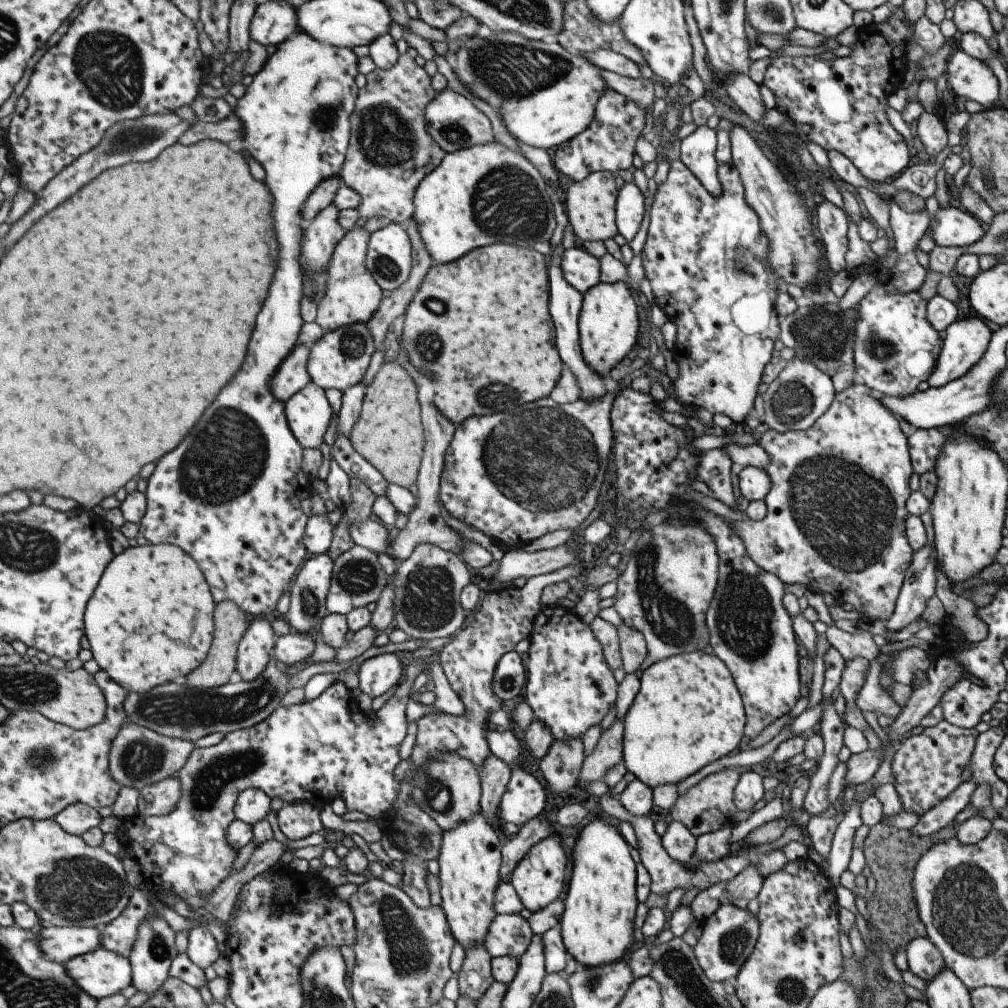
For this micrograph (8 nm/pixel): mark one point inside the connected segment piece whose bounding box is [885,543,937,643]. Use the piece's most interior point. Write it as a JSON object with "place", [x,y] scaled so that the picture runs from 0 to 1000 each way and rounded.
{"place":[912,574]}

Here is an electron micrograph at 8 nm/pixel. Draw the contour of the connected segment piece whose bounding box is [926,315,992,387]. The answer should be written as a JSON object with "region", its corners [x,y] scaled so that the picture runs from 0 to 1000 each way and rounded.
{"region":[[[966,313],[948,316],[941,321],[927,366],[919,377],[921,383],[933,384],[945,376],[955,373],[975,353],[983,332],[984,328],[971,313]]]}

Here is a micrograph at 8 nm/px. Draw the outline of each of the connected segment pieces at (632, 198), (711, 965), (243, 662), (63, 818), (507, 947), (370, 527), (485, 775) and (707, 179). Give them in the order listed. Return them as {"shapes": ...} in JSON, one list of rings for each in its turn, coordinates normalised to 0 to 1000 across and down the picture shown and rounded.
{"shapes":[[[[618,182],[611,192],[610,222],[612,230],[621,238],[625,239],[630,230],[634,228],[640,204],[638,203],[638,192],[628,182]]],[[[714,895],[711,902],[697,912],[695,917],[695,929],[687,940],[691,956],[704,974],[726,973],[749,938],[753,919],[750,907],[744,906],[741,901],[736,902],[725,896]]],[[[250,615],[234,645],[233,667],[239,676],[250,676],[264,662],[272,643],[271,626],[264,615]]],[[[72,797],[62,802],[54,813],[63,825],[79,830],[90,820],[96,820],[100,811],[93,802],[84,797]]],[[[515,906],[492,907],[478,938],[486,949],[514,950],[521,944],[528,929],[525,917]]],[[[371,513],[348,519],[345,529],[352,541],[359,542],[368,548],[378,550],[386,546],[384,527]]],[[[485,749],[473,762],[476,776],[476,809],[496,823],[493,802],[506,773],[506,762],[492,750]]],[[[695,124],[688,126],[686,132],[678,134],[674,148],[670,149],[670,155],[691,176],[699,189],[706,194],[712,194],[715,190],[710,175],[711,161],[708,157],[709,148],[709,129],[702,127],[701,124]]]]}

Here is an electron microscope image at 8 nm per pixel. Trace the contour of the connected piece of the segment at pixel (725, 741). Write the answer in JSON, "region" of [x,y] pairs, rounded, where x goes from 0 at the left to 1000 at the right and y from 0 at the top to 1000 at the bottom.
{"region":[[[689,646],[676,648],[638,661],[632,688],[618,710],[617,755],[622,765],[645,783],[656,778],[672,778],[689,768],[699,758],[721,750],[731,742],[740,717],[734,688],[722,663],[711,650]]]}

